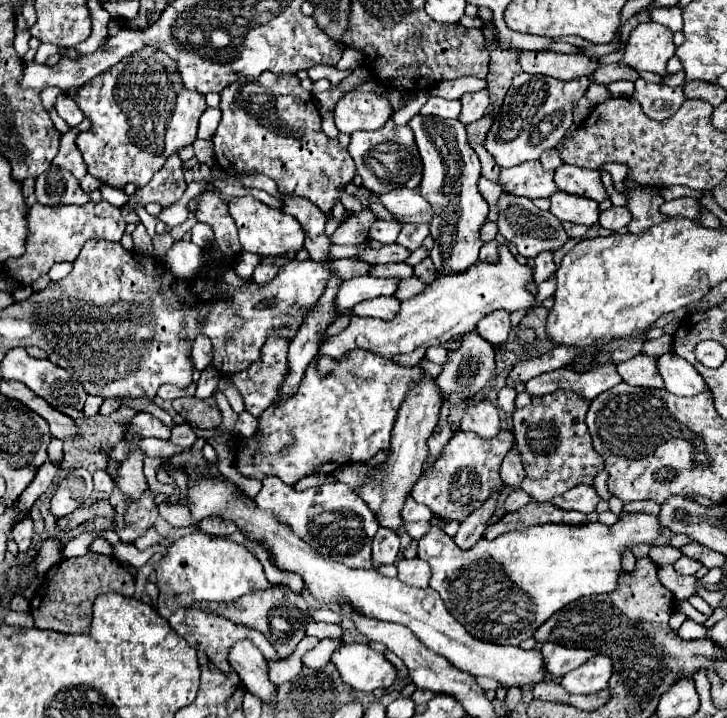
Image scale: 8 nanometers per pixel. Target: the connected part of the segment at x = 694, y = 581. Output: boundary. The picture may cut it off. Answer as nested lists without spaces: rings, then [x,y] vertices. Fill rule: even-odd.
[[[670,564],[660,566],[658,578],[674,594],[676,600],[687,600],[696,593],[696,587],[699,583],[699,579],[696,576],[682,576]]]

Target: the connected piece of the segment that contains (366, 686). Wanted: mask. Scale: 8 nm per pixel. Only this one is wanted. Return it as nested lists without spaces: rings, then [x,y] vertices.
[[[342,644],[334,654],[332,662],[336,664],[338,672],[342,674],[342,680],[350,684],[354,690],[374,692],[376,688],[390,688],[398,676],[398,670],[384,658],[384,654],[374,652],[366,644]]]

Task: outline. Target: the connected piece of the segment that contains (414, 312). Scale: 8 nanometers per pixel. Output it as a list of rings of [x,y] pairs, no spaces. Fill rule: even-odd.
[[[500,246],[498,264],[478,262],[464,274],[438,278],[414,298],[400,302],[400,312],[392,320],[352,316],[348,328],[336,336],[328,336],[322,342],[318,356],[342,360],[350,350],[366,350],[382,358],[390,358],[398,366],[416,366],[426,356],[430,346],[442,346],[454,336],[472,332],[478,320],[486,314],[494,310],[514,312],[532,306],[536,300],[524,288],[530,280],[534,280],[532,270],[526,264],[520,264],[506,246]]]

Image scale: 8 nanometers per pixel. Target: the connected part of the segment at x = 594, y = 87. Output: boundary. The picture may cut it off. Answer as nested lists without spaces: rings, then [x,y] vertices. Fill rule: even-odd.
[[[590,84],[588,92],[586,92],[586,98],[590,98],[594,104],[600,104],[600,102],[608,100],[608,96],[610,96],[610,92],[602,84]]]

